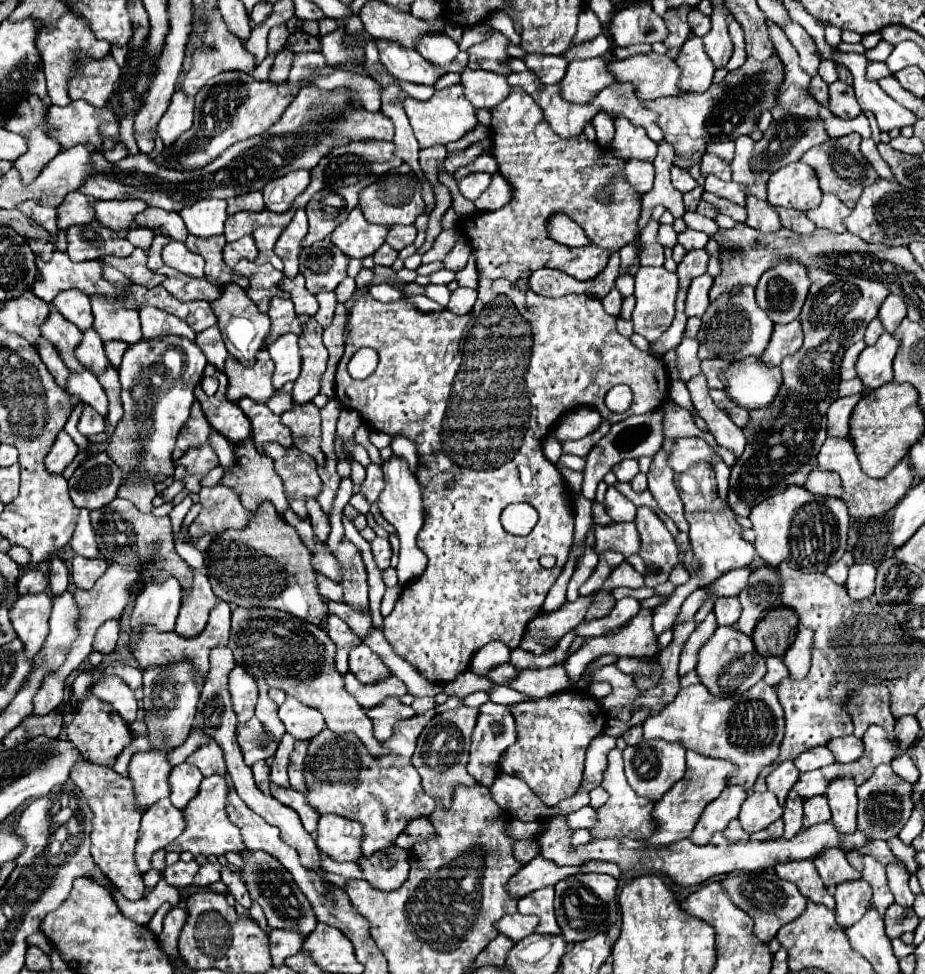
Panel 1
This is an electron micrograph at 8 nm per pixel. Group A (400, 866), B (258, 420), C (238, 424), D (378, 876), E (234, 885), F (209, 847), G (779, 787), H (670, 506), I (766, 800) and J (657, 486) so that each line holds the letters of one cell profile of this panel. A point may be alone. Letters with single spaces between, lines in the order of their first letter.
A D
B
C
E
F
G
H J
I

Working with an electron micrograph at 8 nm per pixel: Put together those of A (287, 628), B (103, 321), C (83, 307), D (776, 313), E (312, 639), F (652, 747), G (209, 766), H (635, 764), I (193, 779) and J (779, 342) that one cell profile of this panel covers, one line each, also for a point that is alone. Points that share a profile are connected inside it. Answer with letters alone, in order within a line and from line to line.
A E
B
C
D
F H
G
I
J

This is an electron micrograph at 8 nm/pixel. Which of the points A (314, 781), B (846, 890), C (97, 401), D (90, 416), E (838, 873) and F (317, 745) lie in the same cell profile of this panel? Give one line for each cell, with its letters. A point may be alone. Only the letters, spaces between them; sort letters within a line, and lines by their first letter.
A F
B
C
D
E

